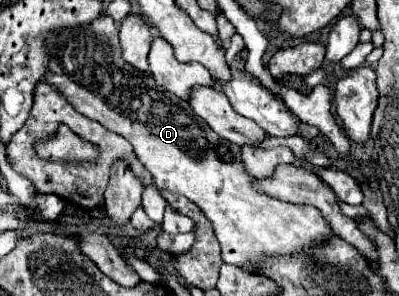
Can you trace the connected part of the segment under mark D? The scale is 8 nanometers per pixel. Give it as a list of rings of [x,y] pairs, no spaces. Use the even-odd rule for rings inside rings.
[[[100,16],[84,28],[54,32],[48,36],[48,46],[50,64],[46,70],[46,80],[54,84],[80,114],[124,136],[132,144],[138,160],[152,174],[160,192],[182,194],[204,212],[204,216],[212,222],[224,262],[234,266],[256,266],[260,270],[272,258],[308,252],[312,248],[328,244],[330,238],[334,238],[330,224],[324,220],[324,216],[320,216],[318,208],[280,202],[254,188],[250,184],[250,176],[244,172],[240,146],[212,132],[212,128],[208,128],[208,124],[204,124],[204,120],[194,114],[186,100],[160,88],[150,74],[140,72],[124,62],[120,56],[118,24],[110,16]]]

